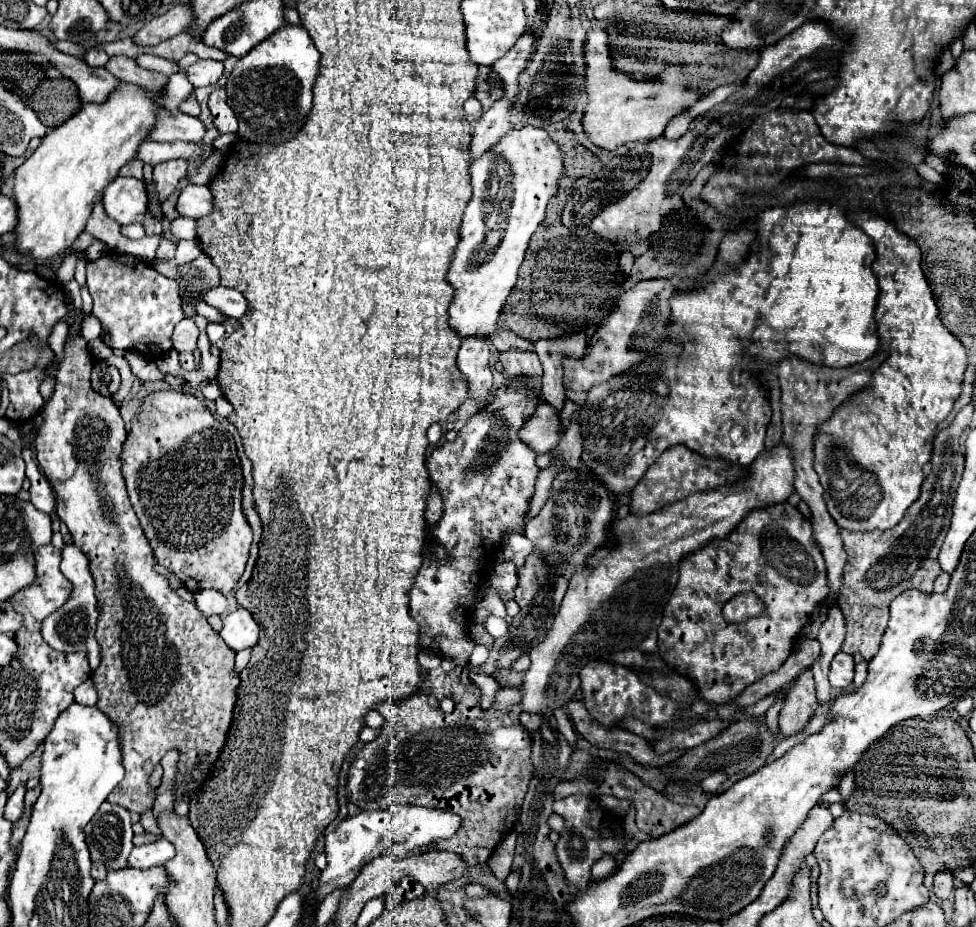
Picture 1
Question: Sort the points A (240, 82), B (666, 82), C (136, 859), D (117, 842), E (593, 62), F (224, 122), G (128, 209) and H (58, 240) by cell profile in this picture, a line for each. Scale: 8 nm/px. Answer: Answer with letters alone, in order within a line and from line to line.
A
B E
C
D
F
G
H

